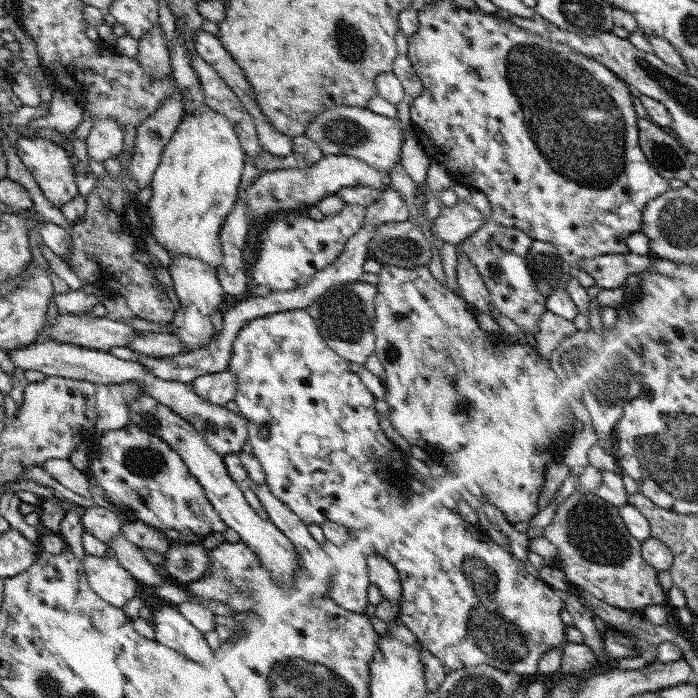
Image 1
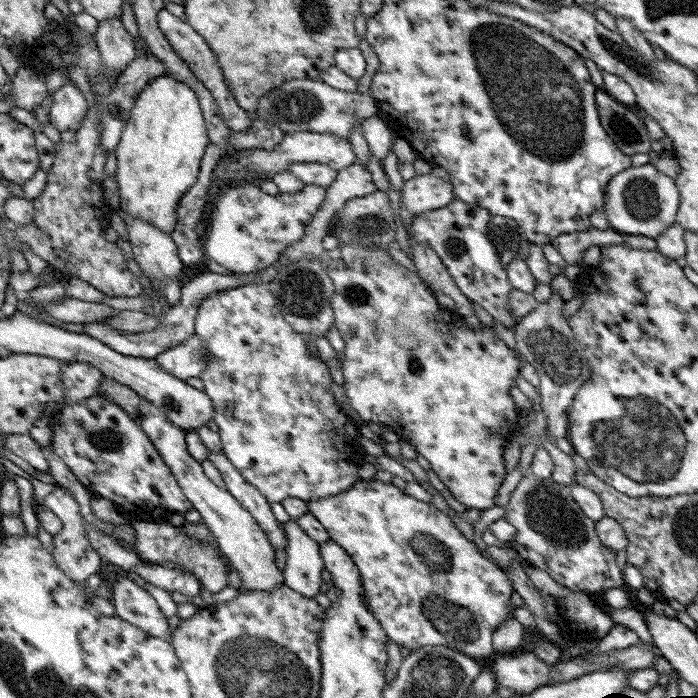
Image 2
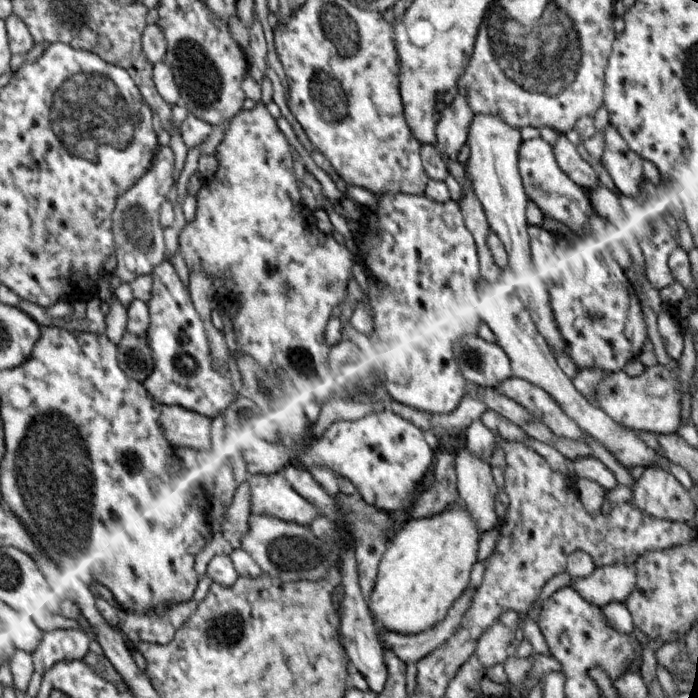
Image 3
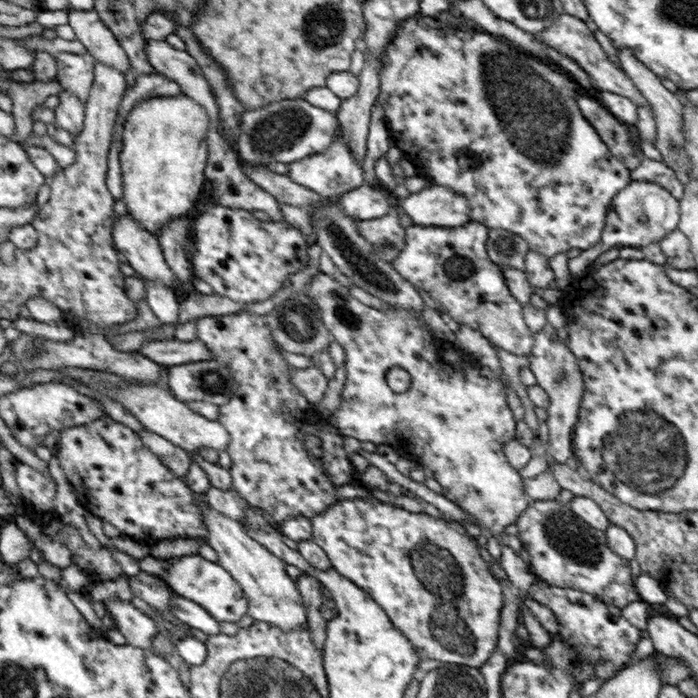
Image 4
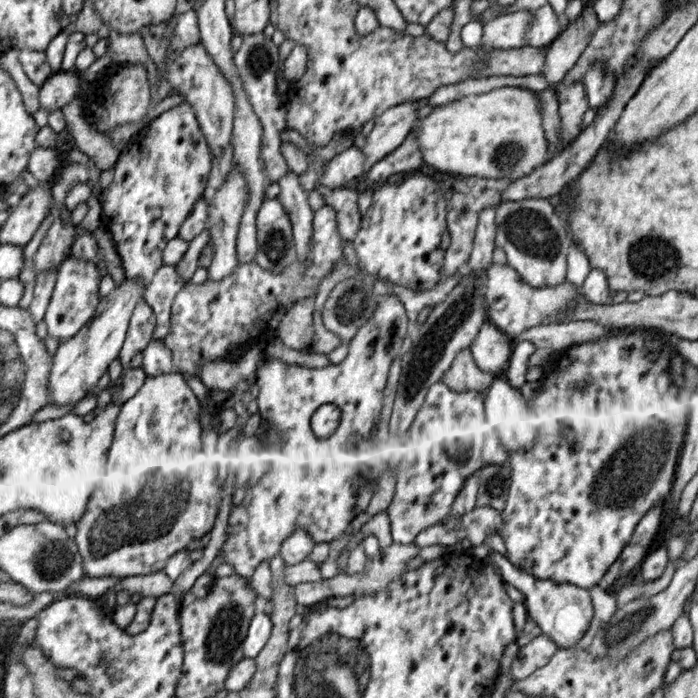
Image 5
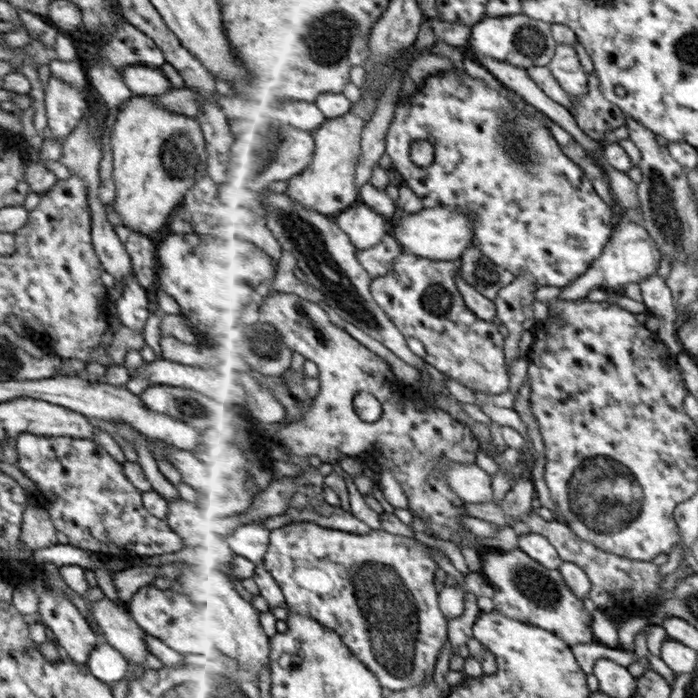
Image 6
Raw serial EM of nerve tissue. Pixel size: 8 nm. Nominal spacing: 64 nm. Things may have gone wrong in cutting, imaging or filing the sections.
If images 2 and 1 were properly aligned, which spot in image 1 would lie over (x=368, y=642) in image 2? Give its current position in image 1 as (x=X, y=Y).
(x=412, y=659)

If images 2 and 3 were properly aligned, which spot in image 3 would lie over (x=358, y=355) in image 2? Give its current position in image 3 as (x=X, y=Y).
(x=318, y=304)

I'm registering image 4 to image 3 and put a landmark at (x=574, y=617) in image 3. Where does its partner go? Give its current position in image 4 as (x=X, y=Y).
(x=6, y=188)

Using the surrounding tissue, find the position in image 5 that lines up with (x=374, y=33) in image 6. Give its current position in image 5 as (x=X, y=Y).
(x=678, y=298)

